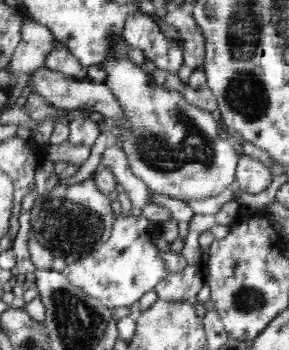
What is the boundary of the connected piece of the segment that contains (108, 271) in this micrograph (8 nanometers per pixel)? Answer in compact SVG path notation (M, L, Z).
M119 200L113 201L111 207L115 219L107 242L68 264L62 273L73 286L83 290L85 294L99 300L109 309L117 309L130 307L145 293L153 291L168 271L162 252L155 245L159 225L143 215L122 216L123 210Z

